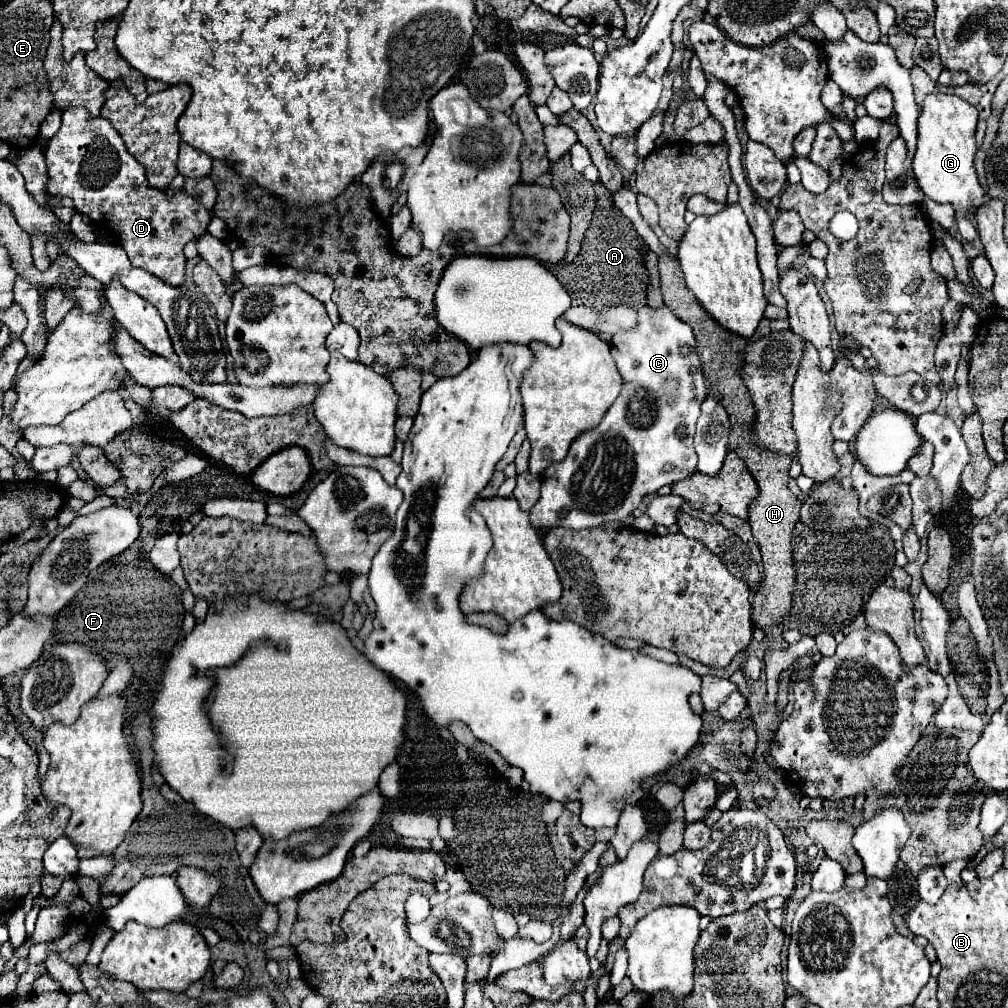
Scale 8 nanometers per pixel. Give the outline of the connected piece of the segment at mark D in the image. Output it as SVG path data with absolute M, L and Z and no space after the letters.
M69 107L63 111L63 123L57 135L51 137L45 159L49 169L49 195L71 197L79 213L109 227L133 265L145 267L173 287L183 283L183 247L207 231L211 221L211 213L203 205L183 189L167 197L165 191L149 187L143 165L127 153L119 131L103 117L89 117L85 107Z

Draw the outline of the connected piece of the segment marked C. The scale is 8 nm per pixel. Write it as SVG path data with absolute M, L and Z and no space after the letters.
M641 307L635 329L617 333L611 339L611 353L623 377L623 391L605 413L599 427L579 435L561 463L551 463L541 475L541 499L531 509L531 525L535 529L567 527L573 531L593 529L607 521L629 517L649 493L657 493L663 485L691 477L697 467L693 449L693 433L699 417L701 401L707 397L707 383L695 353L695 335L689 325L679 321L669 307Z

